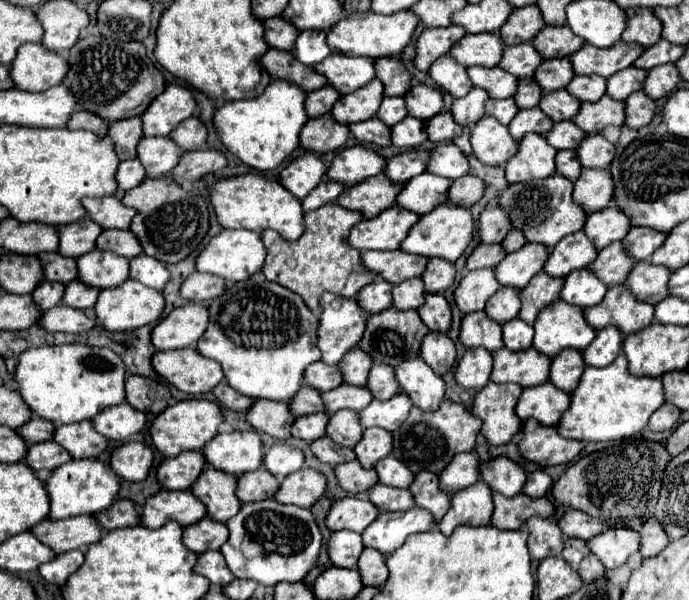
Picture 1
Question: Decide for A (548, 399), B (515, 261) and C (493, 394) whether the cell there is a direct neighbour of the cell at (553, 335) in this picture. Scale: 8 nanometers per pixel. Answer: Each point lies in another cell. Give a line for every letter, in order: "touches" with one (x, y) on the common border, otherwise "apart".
A: apart
B: apart
C: apart

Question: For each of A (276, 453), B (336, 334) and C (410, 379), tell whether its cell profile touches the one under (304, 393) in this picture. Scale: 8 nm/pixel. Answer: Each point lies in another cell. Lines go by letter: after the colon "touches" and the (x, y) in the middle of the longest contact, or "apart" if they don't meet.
A: apart
B: apart
C: apart

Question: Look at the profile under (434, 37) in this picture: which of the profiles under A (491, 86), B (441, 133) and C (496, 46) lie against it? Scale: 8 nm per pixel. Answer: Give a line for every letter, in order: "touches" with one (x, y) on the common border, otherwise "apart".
A: apart
B: apart
C: touches (456, 42)

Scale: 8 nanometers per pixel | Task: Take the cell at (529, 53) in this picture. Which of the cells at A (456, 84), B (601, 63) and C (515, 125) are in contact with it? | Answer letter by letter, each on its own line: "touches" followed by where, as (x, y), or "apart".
A: apart
B: apart
C: apart

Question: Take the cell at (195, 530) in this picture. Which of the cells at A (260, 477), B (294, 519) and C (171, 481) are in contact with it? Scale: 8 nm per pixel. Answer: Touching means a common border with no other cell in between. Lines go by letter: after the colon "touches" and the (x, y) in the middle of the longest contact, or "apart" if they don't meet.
A: apart
B: touches (227, 537)
C: apart

